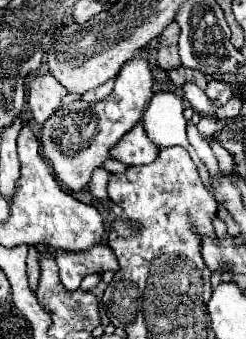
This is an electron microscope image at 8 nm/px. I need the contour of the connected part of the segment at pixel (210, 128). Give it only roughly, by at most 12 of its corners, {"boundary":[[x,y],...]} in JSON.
{"boundary":[[202,117],[197,129],[204,139],[218,130],[219,120]]}

